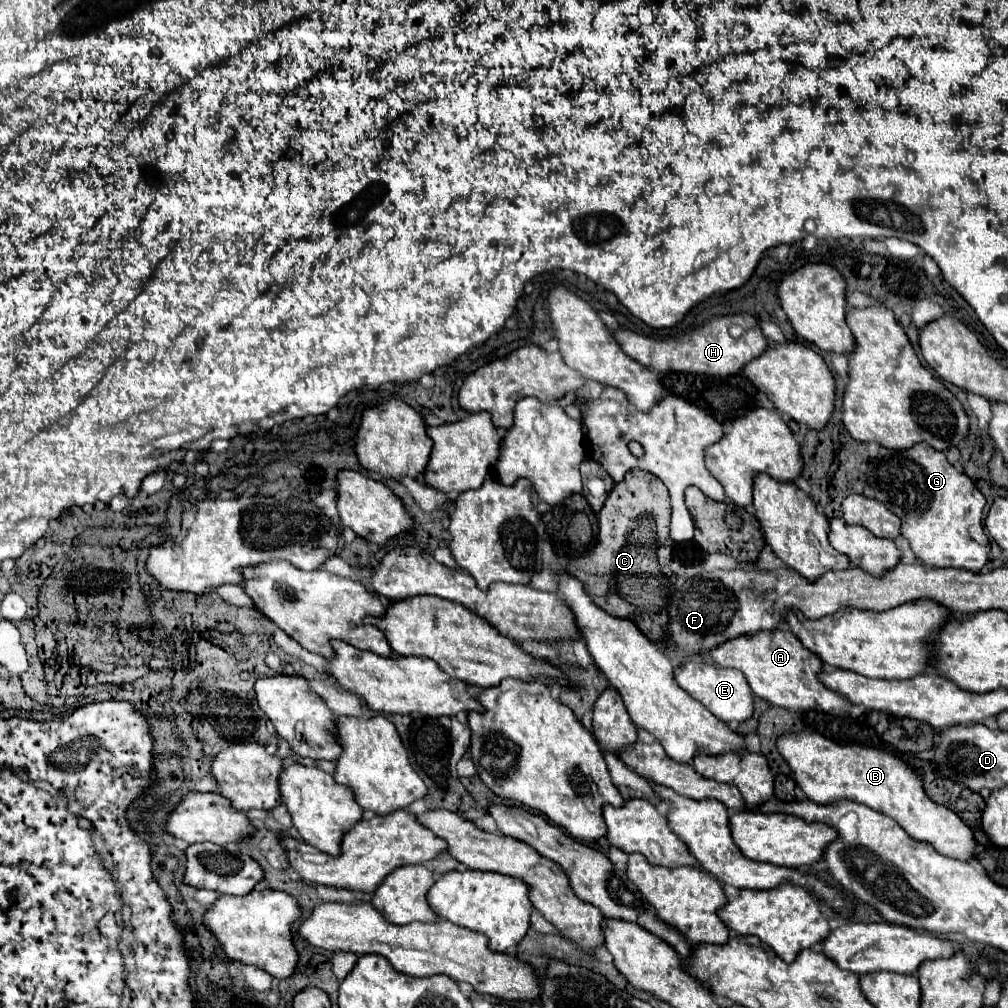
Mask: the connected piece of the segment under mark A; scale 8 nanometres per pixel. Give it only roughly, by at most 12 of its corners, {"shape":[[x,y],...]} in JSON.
{"shape":[[786,628],[708,650],[774,706],[846,717],[822,662]]}

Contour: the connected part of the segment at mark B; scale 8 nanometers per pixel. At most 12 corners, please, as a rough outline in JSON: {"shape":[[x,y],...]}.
{"shape":[[816,732],[776,742],[816,804],[848,798],[940,854],[972,860],[972,830],[902,758]]}

